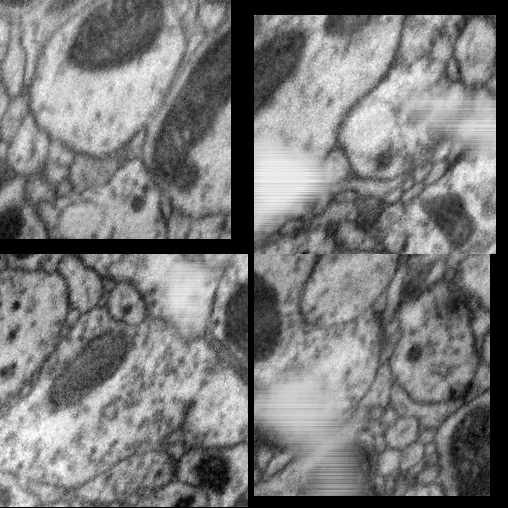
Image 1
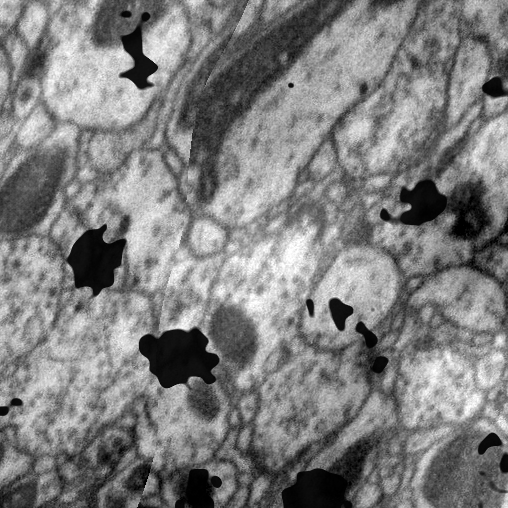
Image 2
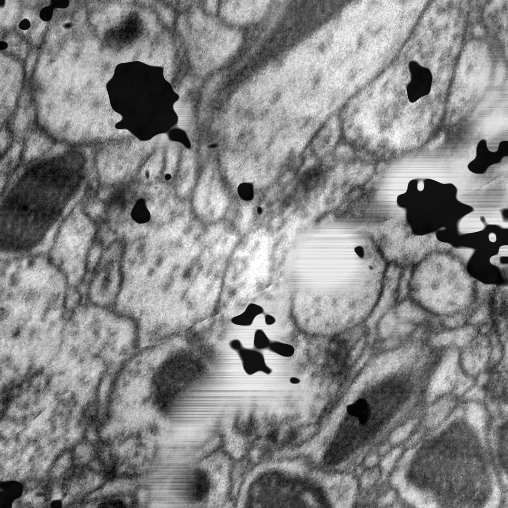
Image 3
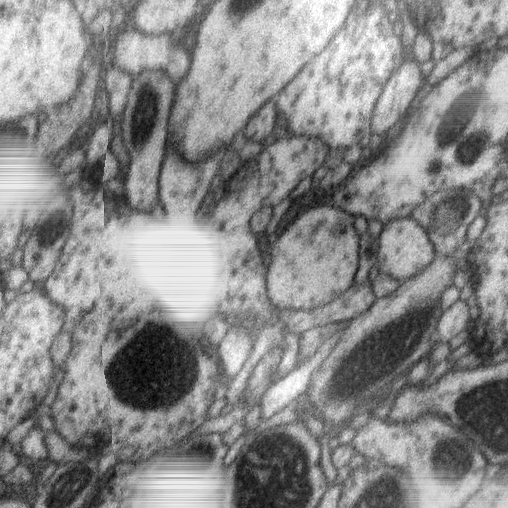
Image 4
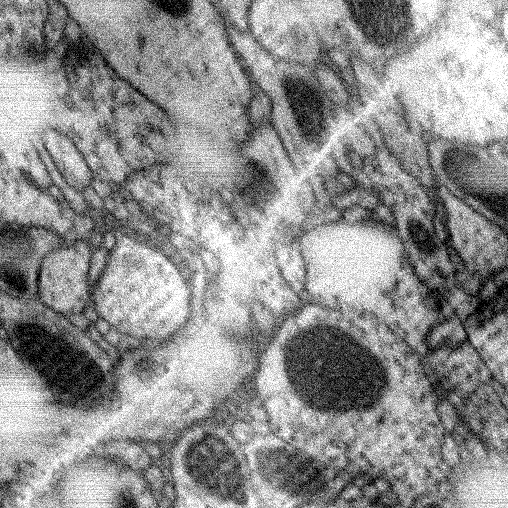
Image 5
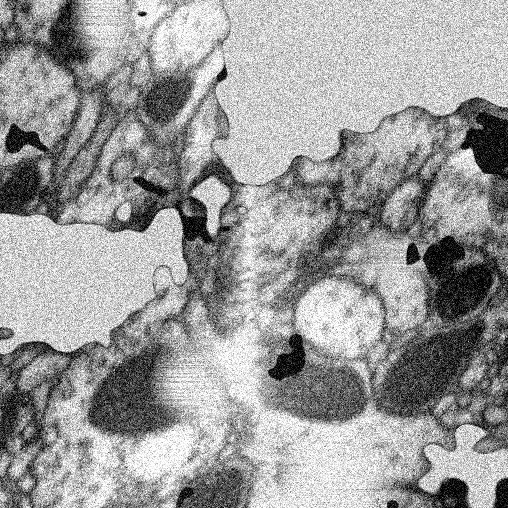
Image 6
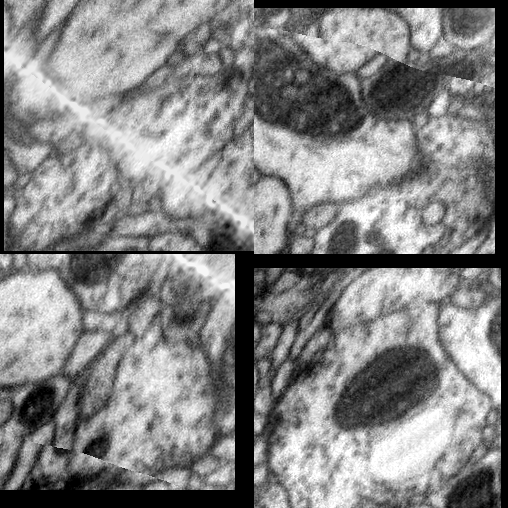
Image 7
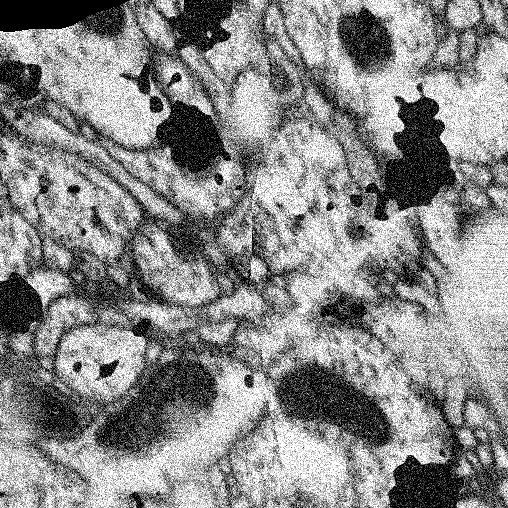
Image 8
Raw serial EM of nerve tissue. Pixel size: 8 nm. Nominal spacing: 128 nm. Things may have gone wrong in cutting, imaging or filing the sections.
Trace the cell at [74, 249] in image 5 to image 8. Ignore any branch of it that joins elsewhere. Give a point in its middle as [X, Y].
[72, 311]

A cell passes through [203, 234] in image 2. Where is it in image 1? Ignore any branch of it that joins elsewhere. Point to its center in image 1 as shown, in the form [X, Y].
[202, 233]

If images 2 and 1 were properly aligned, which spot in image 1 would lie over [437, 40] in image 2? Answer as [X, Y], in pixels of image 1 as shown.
[434, 44]

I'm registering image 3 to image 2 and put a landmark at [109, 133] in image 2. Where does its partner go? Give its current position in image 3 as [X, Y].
[117, 145]

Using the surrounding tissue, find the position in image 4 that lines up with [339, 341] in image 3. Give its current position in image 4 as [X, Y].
[315, 313]

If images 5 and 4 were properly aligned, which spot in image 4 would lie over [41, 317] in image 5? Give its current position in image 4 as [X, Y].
[419, 281]

